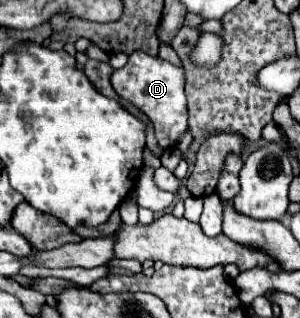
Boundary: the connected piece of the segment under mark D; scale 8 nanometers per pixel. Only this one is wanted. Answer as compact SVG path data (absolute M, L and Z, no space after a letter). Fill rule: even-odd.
M136 51L128 57L128 63L122 69L116 69L112 73L110 81L120 97L130 101L144 115L148 115L148 119L154 125L158 147L162 151L178 145L178 139L184 135L188 127L188 107L184 95L184 83L186 83L184 65L172 65L160 57L152 57L144 51Z

